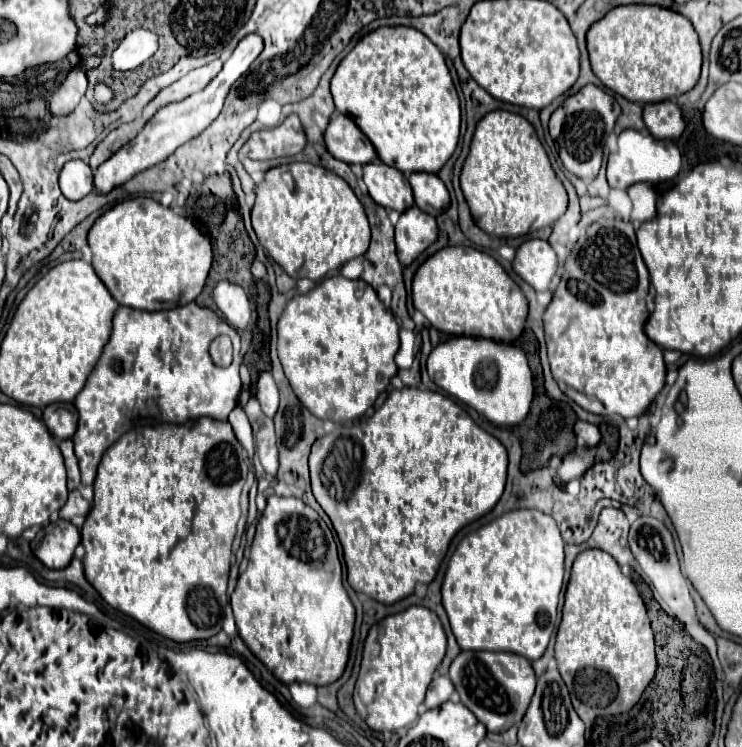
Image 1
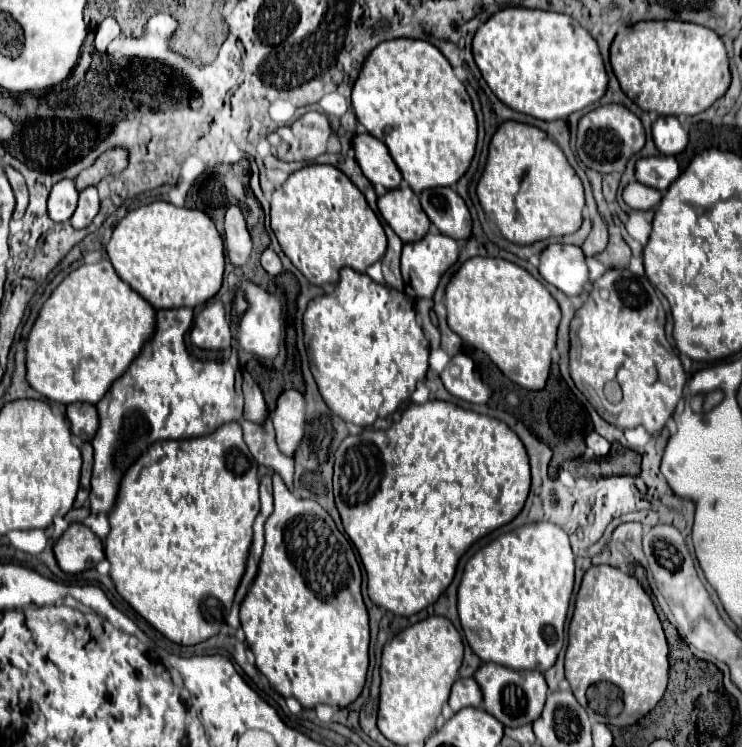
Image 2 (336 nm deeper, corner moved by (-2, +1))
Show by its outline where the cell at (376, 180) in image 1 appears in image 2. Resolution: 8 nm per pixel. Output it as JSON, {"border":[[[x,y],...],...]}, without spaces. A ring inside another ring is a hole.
{"border":[[[408,186],[386,190],[378,196],[378,210],[402,242],[416,242],[430,228],[418,196]]]}

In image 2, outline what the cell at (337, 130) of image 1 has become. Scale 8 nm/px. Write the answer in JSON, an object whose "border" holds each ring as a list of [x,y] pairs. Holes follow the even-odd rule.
{"border":[[[368,132],[356,134],[352,148],[356,152],[356,162],[372,184],[380,184],[386,190],[400,186],[402,174],[398,174],[398,168],[394,166],[394,162],[390,162],[386,146],[378,142],[378,138],[370,136]]]}

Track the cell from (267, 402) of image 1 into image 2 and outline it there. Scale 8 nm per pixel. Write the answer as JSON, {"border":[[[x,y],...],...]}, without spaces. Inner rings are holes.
{"border":[[[284,390],[272,412],[276,442],[284,454],[294,456],[298,442],[304,434],[304,398],[296,390]]]}

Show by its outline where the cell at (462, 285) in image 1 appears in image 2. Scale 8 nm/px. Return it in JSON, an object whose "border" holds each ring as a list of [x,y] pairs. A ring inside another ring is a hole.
{"border":[[[474,256],[450,278],[444,290],[448,326],[468,346],[482,350],[522,388],[540,390],[550,372],[550,352],[556,344],[560,310],[544,284],[524,268],[502,260]]]}

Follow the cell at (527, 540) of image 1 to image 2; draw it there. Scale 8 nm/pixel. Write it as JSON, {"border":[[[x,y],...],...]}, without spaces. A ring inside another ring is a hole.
{"border":[[[530,522],[506,532],[480,548],[464,566],[458,586],[458,614],[464,636],[482,662],[496,662],[506,668],[546,672],[554,666],[564,646],[564,622],[574,588],[574,554],[568,534],[552,522]]]}

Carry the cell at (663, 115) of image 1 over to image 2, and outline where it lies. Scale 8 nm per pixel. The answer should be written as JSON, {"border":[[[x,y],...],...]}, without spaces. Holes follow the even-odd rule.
{"border":[[[660,116],[652,124],[652,138],[656,148],[666,156],[680,154],[688,144],[688,134],[676,116]]]}

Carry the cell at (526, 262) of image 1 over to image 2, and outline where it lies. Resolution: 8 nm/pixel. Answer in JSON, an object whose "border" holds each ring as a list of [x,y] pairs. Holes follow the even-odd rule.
{"border":[[[550,244],[540,252],[540,276],[568,296],[578,296],[588,282],[588,268],[580,246]]]}

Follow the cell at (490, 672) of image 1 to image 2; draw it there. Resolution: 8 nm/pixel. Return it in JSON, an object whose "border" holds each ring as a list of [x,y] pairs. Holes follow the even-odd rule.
{"border":[[[484,662],[474,672],[474,680],[478,682],[484,696],[482,708],[504,726],[518,728],[524,724],[532,724],[544,708],[548,686],[546,686],[544,676],[536,670],[512,670],[494,662]]]}

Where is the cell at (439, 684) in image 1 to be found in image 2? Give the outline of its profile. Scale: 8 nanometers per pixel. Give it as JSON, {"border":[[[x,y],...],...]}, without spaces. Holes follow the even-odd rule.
{"border":[[[458,678],[452,684],[448,704],[454,712],[458,712],[460,708],[466,708],[466,706],[480,706],[482,704],[482,692],[472,678]]]}

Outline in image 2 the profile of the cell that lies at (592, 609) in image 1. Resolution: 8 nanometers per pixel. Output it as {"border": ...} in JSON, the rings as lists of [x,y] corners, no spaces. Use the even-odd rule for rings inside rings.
{"border":[[[606,564],[592,566],[584,572],[582,586],[576,596],[574,616],[568,628],[564,668],[572,694],[590,714],[592,722],[630,726],[660,702],[668,682],[668,644],[650,596],[634,576]]]}

